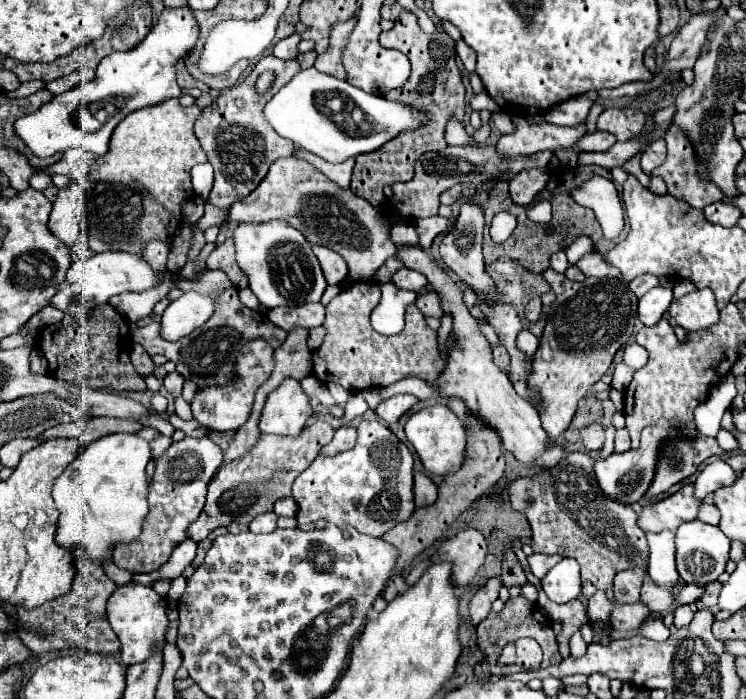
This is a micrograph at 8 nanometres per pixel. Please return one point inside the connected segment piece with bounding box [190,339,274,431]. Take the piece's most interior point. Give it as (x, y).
(228, 407)

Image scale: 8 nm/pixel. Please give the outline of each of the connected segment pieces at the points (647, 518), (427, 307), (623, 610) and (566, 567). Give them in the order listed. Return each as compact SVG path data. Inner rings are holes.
M684 485L674 495L644 505L638 515L638 527L644 529L644 533L658 533L664 529L678 529L682 521L696 519L700 503L694 499L692 491L694 485Z
M424 291L416 297L414 305L426 315L426 317L436 317L436 319L442 319L442 307L440 307L440 301L436 297L434 291Z
M638 601L636 605L620 605L620 603L614 603L610 621L612 621L612 627L616 631L634 631L650 615L652 615L652 609L648 605L644 605L642 601Z
M562 559L542 579L542 589L554 603L568 603L580 595L580 569L576 561Z

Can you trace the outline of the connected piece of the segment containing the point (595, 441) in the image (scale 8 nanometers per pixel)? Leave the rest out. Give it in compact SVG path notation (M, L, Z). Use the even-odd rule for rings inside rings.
M600 423L586 425L580 431L580 437L582 437L582 443L584 443L586 451L600 451L602 445L604 445L604 427Z

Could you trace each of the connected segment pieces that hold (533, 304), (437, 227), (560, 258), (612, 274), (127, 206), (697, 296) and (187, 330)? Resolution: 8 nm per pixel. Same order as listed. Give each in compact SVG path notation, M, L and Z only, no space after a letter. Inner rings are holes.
M534 297L534 299L530 299L530 303L526 305L526 309L524 309L524 315L526 315L526 319L528 319L528 321L538 321L538 317L540 317L540 311L542 311L540 297Z
M434 215L434 217L426 217L420 221L414 221L414 229L418 233L418 243L422 249L430 249L430 243L434 241L434 237L442 231L448 229L448 219Z
M558 251L558 253L554 253L554 255L550 257L550 267L552 267L554 271L558 271L558 273L564 273L564 271L566 271L568 259L566 259L564 251Z
M590 253L590 255L582 257L576 265L580 267L580 271L582 271L586 277L597 277L599 279L617 278L623 281L620 271L616 267L608 264L608 261L604 261L604 257L598 255L598 253ZM588 257L594 257L594 259L588 261Z
M168 99L160 105L138 109L118 123L110 137L108 153L102 155L92 167L86 183L86 221L90 221L90 235L86 243L90 251L126 251L142 257L142 249L152 241L160 239L168 247L172 245L178 229L182 227L182 203L194 197L190 169L206 161L196 135L194 121L200 115L200 107L182 107L178 99Z
M696 289L670 305L672 319L686 331L702 331L718 323L718 307L712 289Z
M184 293L172 301L160 321L160 337L178 341L204 325L214 313L216 297L202 297L198 293Z

